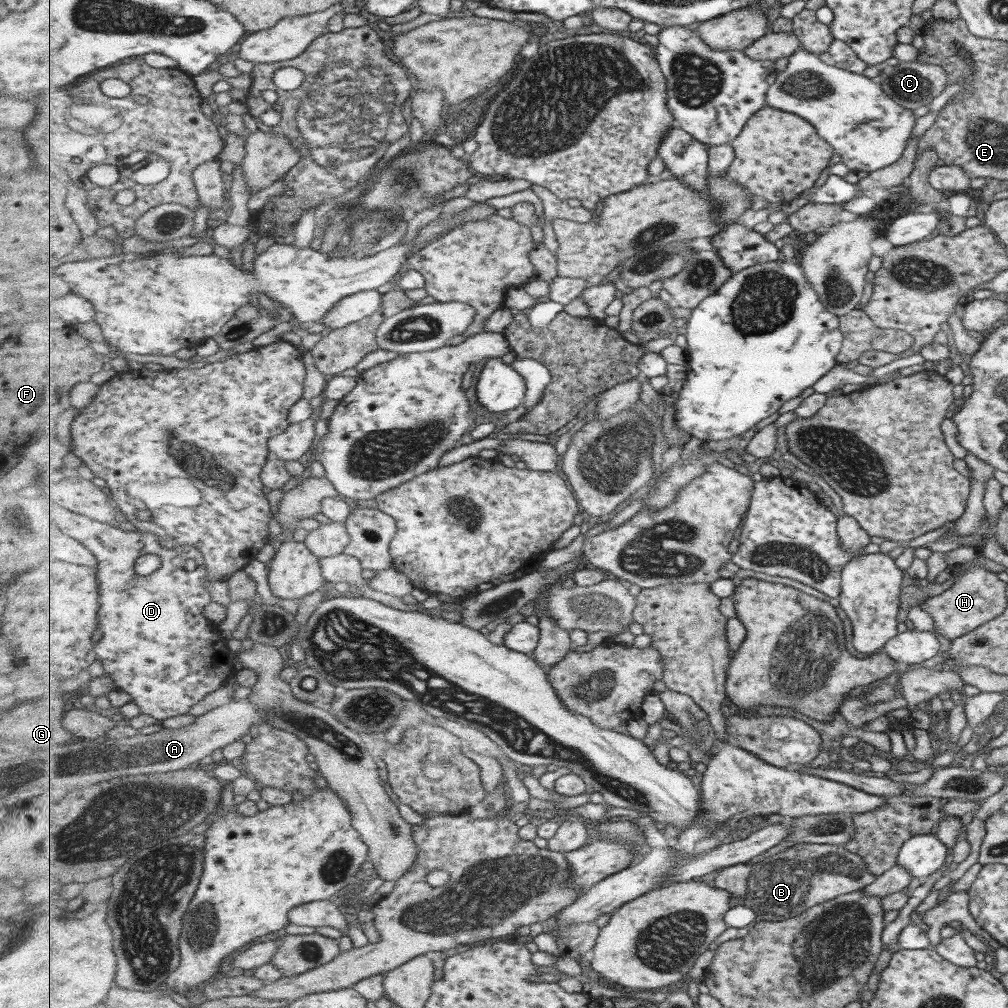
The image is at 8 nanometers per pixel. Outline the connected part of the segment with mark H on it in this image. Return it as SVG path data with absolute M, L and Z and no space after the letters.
M970 562L965 565L968 566L967 570L962 572L949 588L945 588L945 591L937 596L927 598L919 605L933 620L933 632L939 633L943 640L956 639L971 632L974 628L999 617L1007 607L1006 585L997 579L997 574L972 566Z

